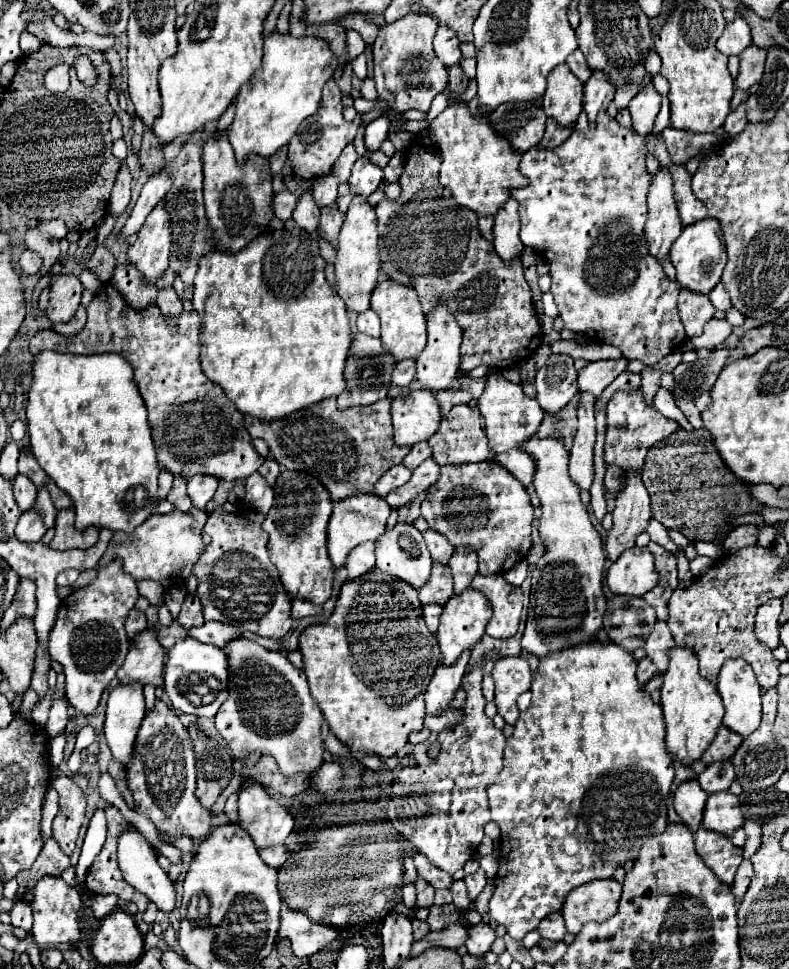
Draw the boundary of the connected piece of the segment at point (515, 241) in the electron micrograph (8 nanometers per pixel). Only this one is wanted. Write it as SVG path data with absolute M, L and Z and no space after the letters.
M510 198L502 208L500 214L494 218L494 248L504 262L512 262L520 258L524 252L524 244L520 242L520 218L518 218L518 202Z

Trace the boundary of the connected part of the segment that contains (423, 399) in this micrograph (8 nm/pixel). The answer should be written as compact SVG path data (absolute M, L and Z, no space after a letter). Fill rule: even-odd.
M412 390L404 398L394 398L390 414L396 446L414 446L416 442L428 440L440 424L436 396L428 390Z

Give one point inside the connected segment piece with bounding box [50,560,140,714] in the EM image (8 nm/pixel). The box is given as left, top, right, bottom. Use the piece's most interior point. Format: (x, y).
(88, 639)

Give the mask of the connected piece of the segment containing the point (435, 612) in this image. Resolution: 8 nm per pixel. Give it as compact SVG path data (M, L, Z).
M424 606L422 608L422 616L424 616L424 622L428 626L428 630L432 630L432 634L438 630L438 624L440 624L440 614L442 614L442 606Z

